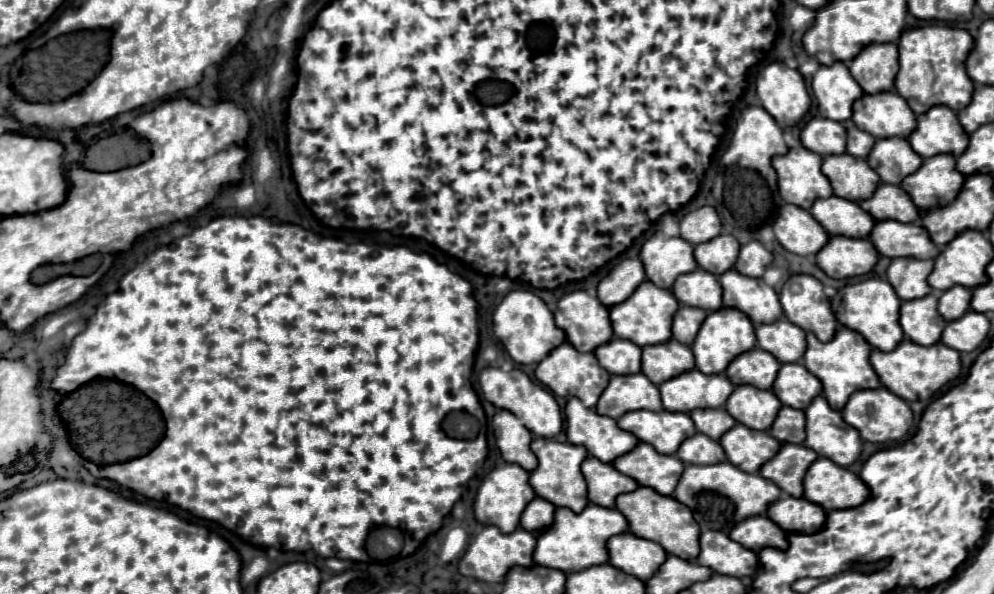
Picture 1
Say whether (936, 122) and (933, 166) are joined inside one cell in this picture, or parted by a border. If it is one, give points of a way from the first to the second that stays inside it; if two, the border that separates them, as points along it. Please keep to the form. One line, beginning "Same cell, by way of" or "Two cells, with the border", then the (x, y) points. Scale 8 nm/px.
Two cells, with the border (923, 160), (927, 159), (928, 157), (934, 157), (935, 154), (942, 153), (949, 153), (950, 155), (953, 155), (956, 158)

